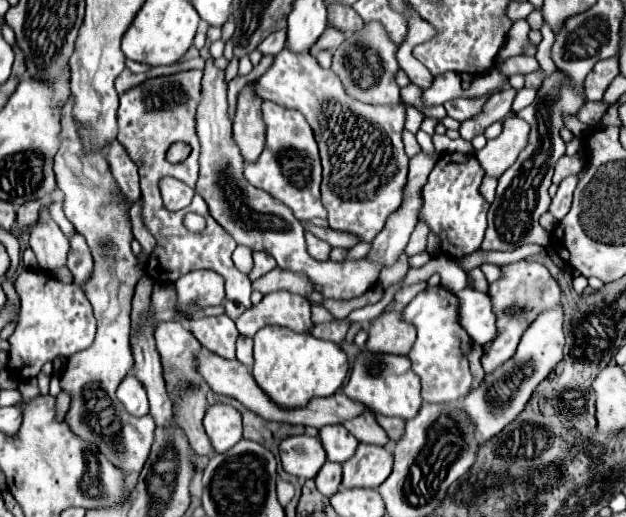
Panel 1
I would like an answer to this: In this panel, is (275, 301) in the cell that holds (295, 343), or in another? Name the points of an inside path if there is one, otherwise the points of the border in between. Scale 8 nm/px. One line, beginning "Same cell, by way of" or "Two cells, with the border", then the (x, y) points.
Two cells, with the border (253, 337), (258, 333), (258, 330), (261, 330), (264, 326), (269, 325), (285, 326), (290, 328), (290, 330), (294, 330), (294, 332), (309, 333)

